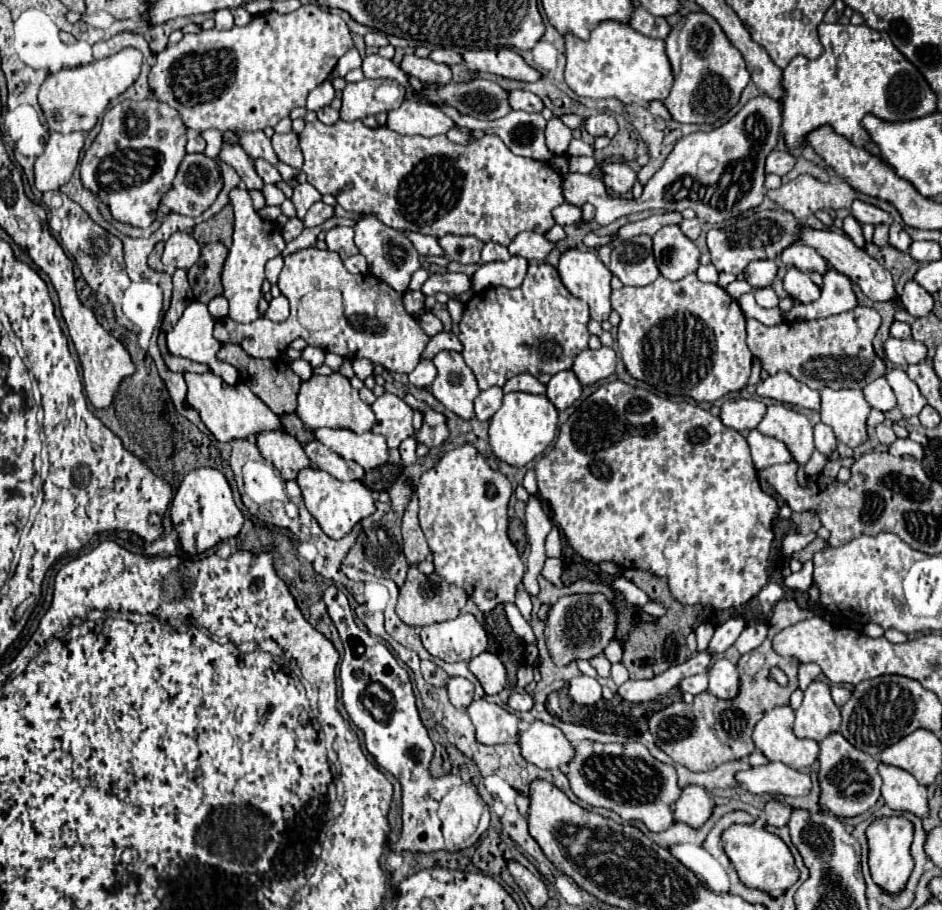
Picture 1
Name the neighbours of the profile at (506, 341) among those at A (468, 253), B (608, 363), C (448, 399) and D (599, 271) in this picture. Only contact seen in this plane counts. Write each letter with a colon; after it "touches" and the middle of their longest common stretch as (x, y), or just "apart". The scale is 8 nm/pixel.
A: apart
B: touches (576, 356)
C: touches (472, 371)
D: touches (572, 293)

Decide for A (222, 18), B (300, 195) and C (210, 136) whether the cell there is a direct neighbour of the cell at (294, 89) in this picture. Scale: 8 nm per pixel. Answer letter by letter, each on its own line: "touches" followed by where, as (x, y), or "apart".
A: touches (224, 29)
B: apart
C: touches (210, 128)

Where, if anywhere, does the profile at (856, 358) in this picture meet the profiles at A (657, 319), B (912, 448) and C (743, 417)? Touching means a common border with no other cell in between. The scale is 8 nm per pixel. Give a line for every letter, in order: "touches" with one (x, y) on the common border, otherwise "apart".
A: touches (745, 339)
B: apart
C: apart

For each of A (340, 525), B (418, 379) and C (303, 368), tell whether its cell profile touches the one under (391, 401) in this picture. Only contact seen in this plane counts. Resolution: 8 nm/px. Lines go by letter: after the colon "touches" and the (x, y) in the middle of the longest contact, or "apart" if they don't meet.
A: apart
B: apart
C: apart

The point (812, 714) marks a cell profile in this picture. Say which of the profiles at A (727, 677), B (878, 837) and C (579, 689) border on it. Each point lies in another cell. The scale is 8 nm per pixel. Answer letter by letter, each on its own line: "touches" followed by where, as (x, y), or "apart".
A: apart
B: apart
C: apart

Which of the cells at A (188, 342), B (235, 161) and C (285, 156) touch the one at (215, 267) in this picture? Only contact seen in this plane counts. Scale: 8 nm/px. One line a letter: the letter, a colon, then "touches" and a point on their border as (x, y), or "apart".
A: touches (201, 302)
B: apart
C: apart

